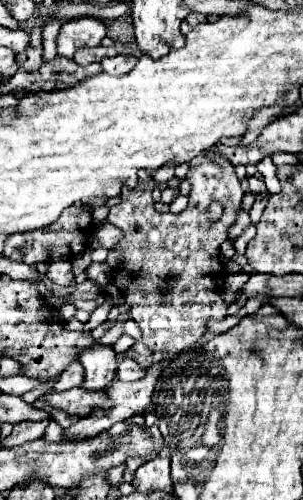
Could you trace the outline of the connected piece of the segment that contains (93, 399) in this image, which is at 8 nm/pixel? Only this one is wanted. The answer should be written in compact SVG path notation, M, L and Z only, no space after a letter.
M77 387L77 389L69 389L69 391L63 391L63 393L47 393L45 397L41 397L41 401L47 401L55 407L61 407L65 409L69 415L75 415L75 417L89 417L93 415L93 411L97 407L103 407L101 411L109 411L113 409L113 401L105 395L105 391L85 391L83 387Z

